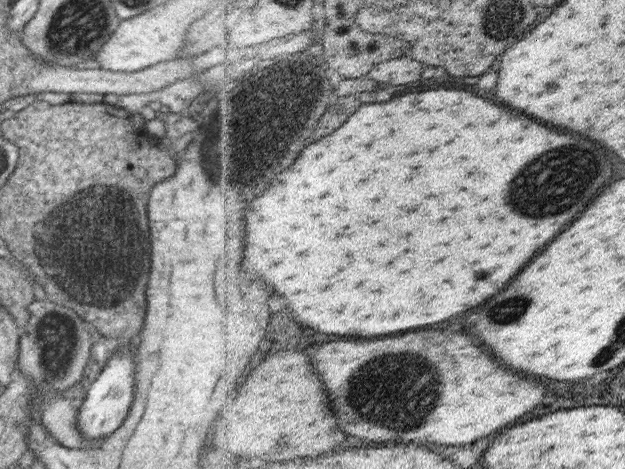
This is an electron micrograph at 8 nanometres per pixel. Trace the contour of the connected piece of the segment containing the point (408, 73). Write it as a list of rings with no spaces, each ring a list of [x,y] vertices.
[[[402,55],[375,66],[369,73],[368,80],[371,84],[384,82],[393,86],[407,85],[423,79],[423,71],[426,67],[426,64],[413,55]]]

